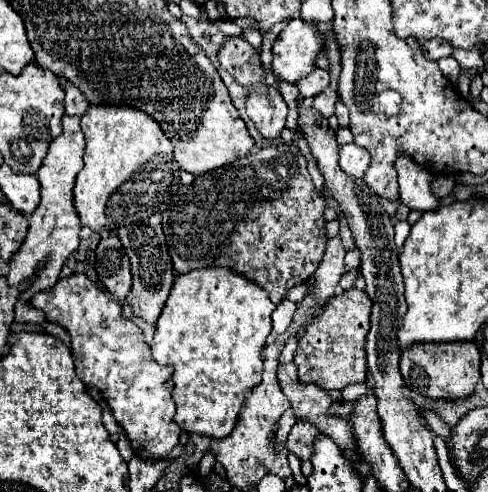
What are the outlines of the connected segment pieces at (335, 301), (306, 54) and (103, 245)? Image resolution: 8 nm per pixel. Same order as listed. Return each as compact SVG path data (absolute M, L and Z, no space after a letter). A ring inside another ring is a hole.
M358 288L344 290L332 296L322 312L314 316L312 324L298 340L294 362L298 366L298 380L302 384L318 384L322 390L342 390L348 384L366 380L366 334L370 328L372 300Z
M294 18L272 42L272 72L280 80L294 84L312 72L318 54L322 54L318 30L312 24Z
M116 234L102 238L96 250L96 272L102 284L110 294L114 294L118 300L126 300L132 286L130 276L130 260L120 244L120 238Z

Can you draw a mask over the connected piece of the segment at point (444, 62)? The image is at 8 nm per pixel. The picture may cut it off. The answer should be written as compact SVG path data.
M448 56L448 58L442 58L440 62L438 62L438 66L440 66L440 70L442 70L442 74L450 80L450 82L456 82L456 76L462 72L462 68L460 68L460 64L452 58L452 56Z

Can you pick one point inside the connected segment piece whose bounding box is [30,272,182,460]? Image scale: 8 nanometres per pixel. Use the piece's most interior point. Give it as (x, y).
(110, 352)

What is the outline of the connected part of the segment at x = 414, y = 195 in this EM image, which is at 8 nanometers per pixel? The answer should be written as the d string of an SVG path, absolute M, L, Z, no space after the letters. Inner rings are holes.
M400 156L396 160L398 182L400 182L400 202L406 204L410 210L438 210L440 198L434 196L430 182L432 174L420 164L414 164L408 156Z

